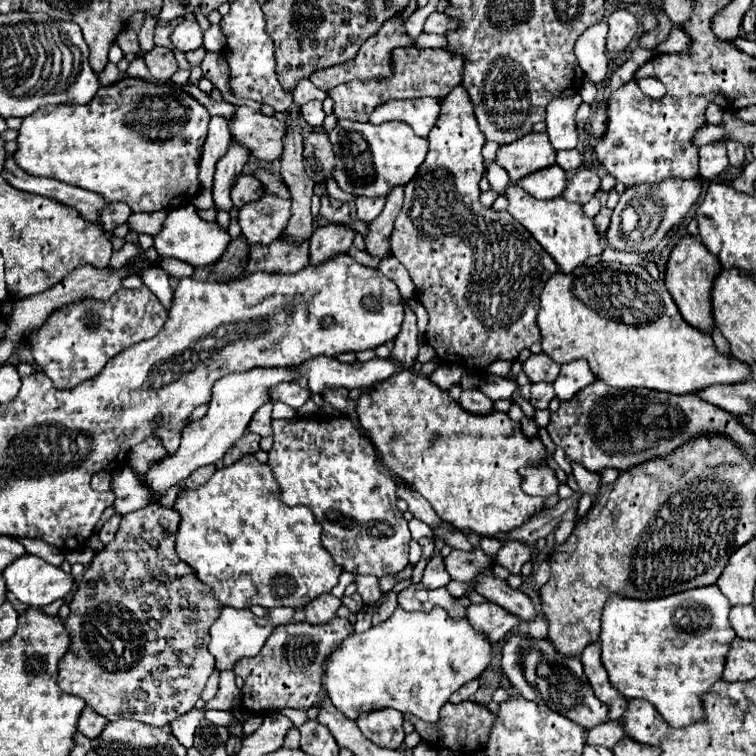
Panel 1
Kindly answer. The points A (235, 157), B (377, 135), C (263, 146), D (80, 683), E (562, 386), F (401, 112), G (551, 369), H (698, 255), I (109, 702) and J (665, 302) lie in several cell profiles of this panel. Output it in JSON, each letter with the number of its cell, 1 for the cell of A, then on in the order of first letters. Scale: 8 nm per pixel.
{"A":1,"B":2,"C":3,"D":4,"E":5,"F":6,"G":7,"H":8,"I":4,"J":9}

